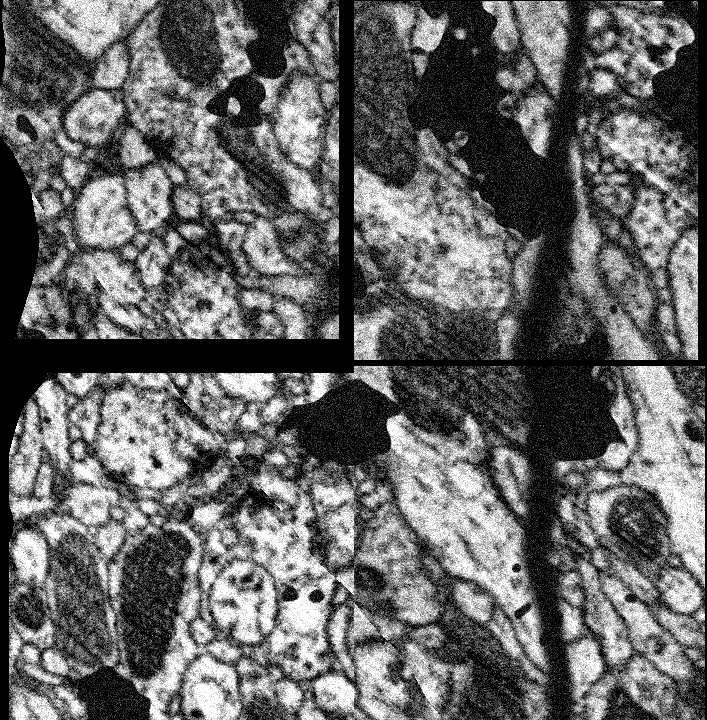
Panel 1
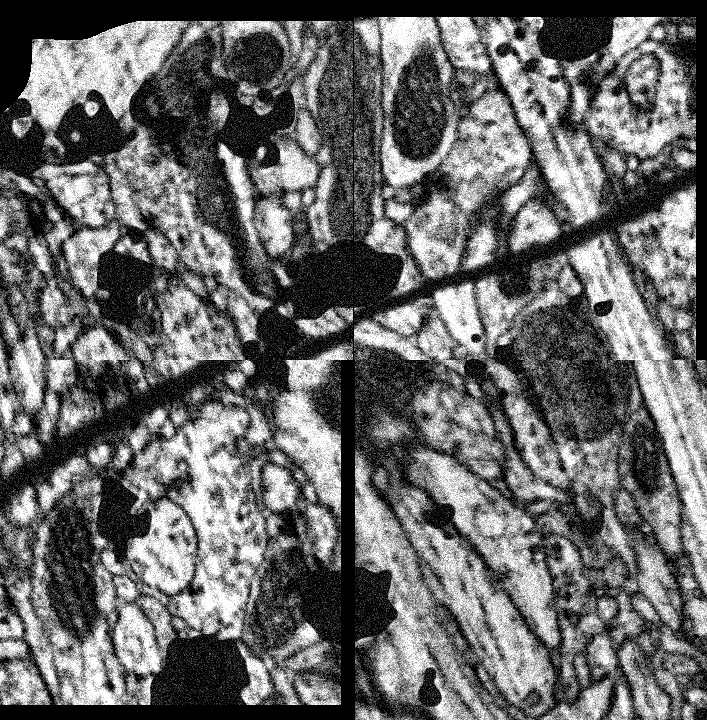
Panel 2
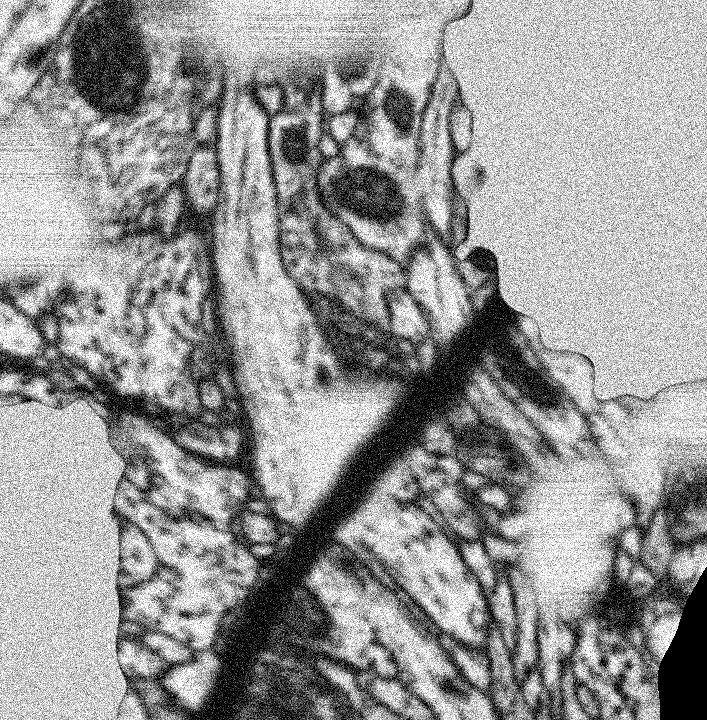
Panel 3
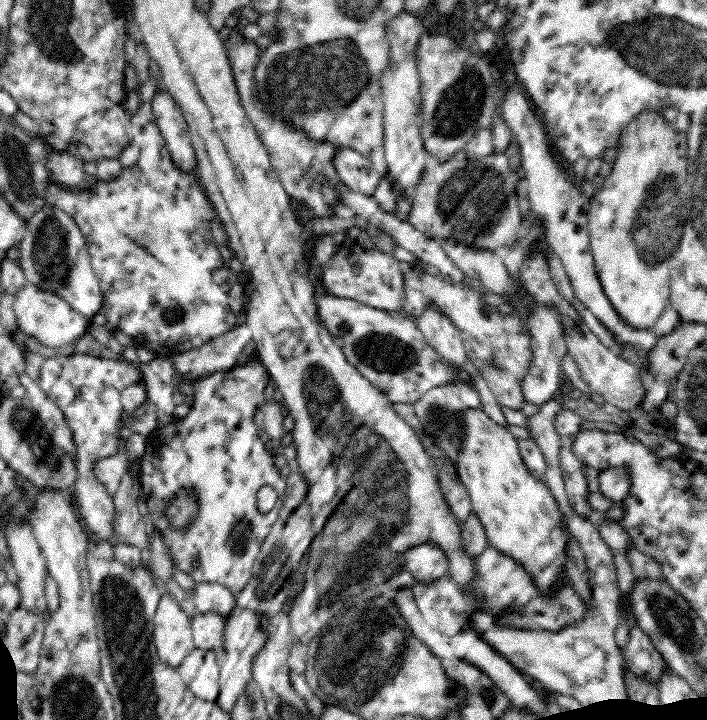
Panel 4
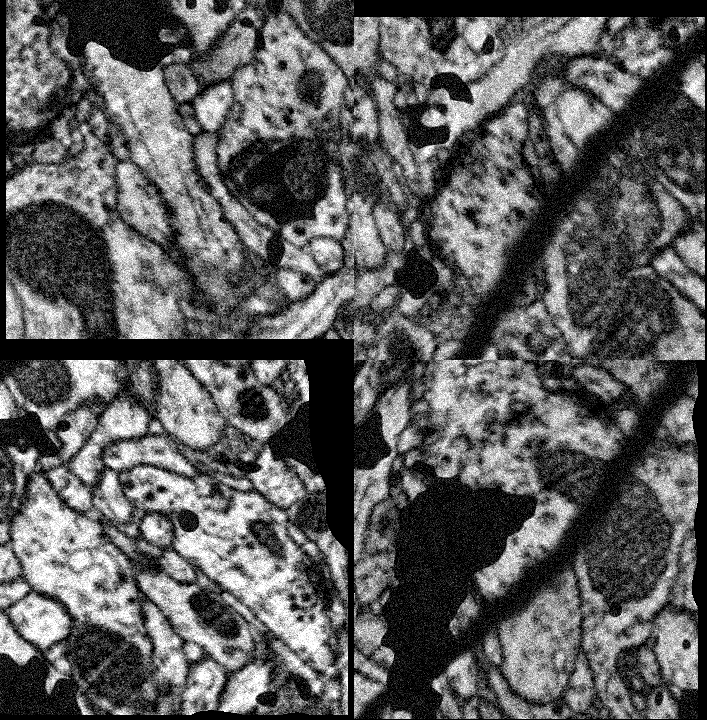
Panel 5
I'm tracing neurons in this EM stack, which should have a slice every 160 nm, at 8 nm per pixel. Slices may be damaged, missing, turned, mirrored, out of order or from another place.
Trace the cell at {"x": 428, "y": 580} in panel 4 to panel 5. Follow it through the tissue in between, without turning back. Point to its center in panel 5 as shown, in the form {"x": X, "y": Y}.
{"x": 699, "y": 251}

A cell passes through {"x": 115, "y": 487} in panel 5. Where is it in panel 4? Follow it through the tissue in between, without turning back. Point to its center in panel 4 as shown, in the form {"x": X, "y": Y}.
{"x": 574, "y": 478}

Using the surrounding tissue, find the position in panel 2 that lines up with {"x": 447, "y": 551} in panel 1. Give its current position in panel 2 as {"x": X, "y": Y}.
{"x": 408, "y": 571}

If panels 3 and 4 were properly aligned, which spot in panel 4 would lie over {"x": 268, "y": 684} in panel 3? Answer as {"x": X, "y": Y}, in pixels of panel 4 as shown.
{"x": 354, "y": 637}

